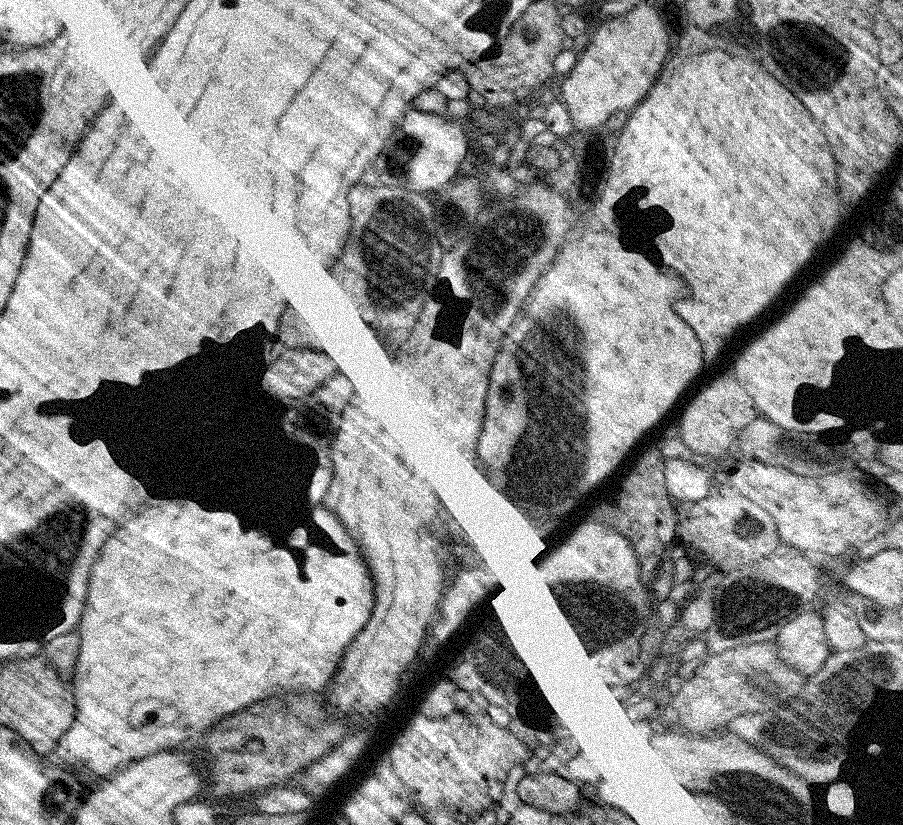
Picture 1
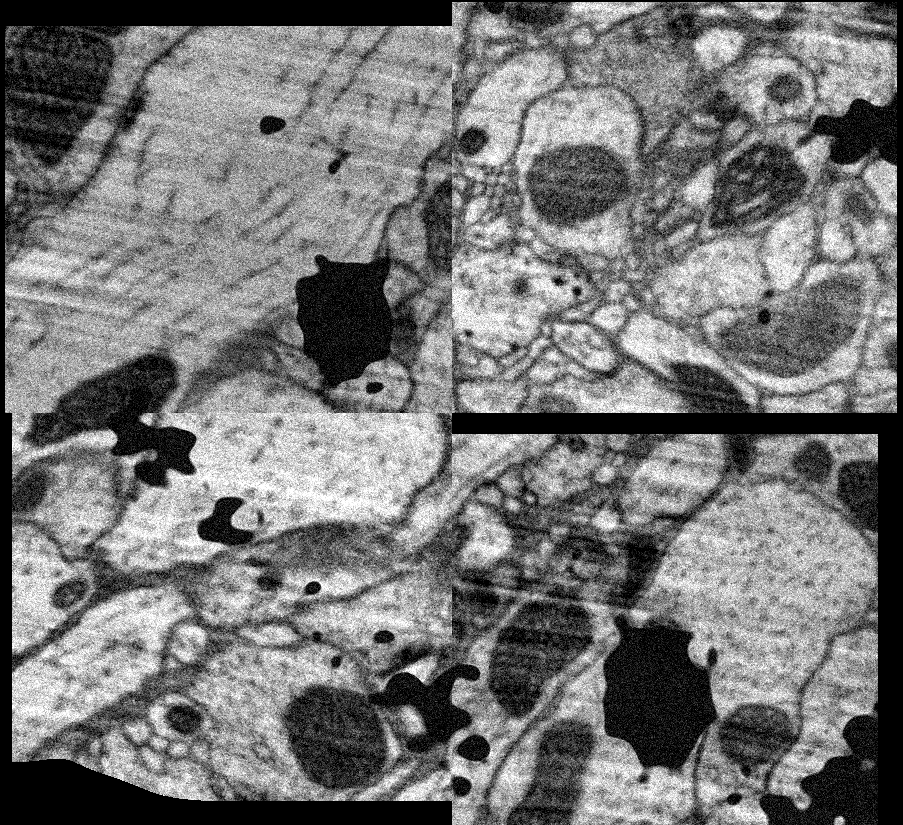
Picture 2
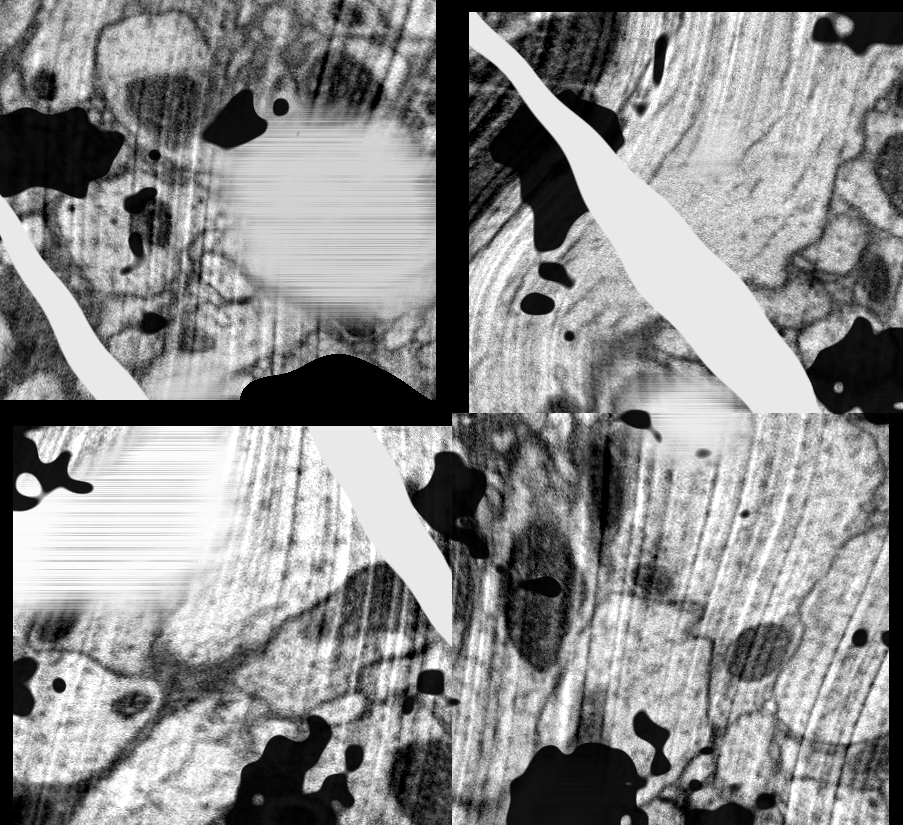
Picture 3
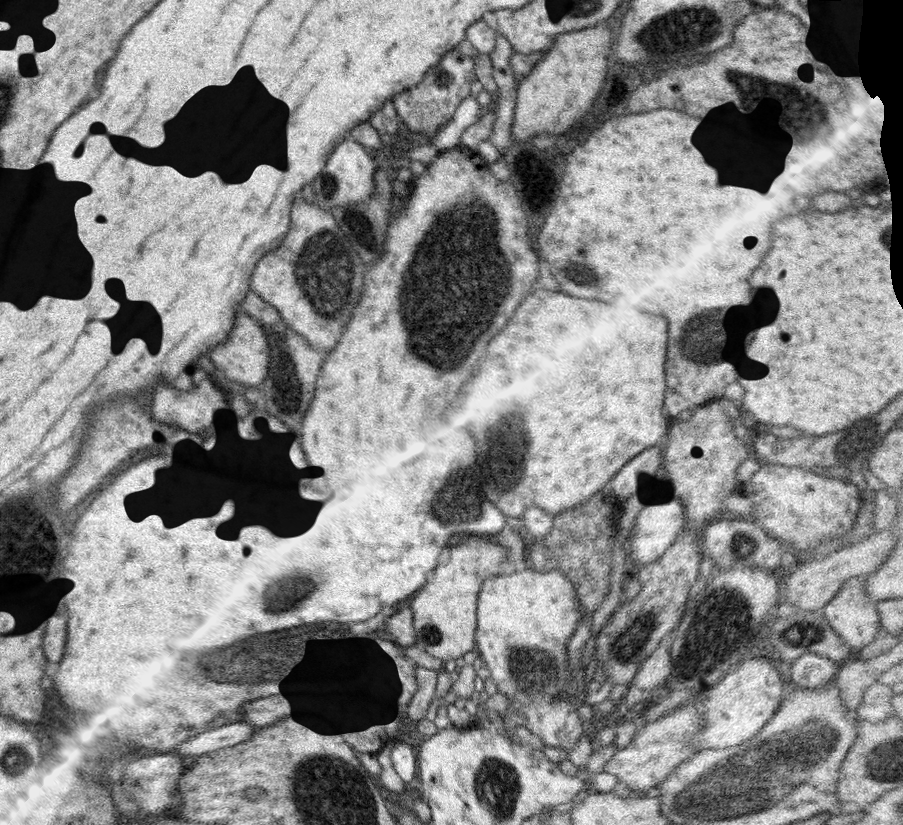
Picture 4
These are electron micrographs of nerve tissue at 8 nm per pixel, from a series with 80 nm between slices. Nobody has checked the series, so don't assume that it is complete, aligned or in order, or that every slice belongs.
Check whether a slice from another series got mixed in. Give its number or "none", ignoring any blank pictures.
none

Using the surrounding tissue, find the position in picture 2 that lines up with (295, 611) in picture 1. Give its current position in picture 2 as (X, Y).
(357, 463)

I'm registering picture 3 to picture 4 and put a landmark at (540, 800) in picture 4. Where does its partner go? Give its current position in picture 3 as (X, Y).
(200, 227)

